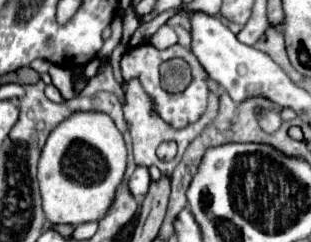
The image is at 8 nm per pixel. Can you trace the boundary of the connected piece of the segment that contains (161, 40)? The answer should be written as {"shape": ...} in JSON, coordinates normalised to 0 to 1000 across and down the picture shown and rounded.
{"shape":[[[524,103],[486,161],[486,186],[505,202],[543,202],[563,178],[569,178],[569,145],[543,103]]]}

